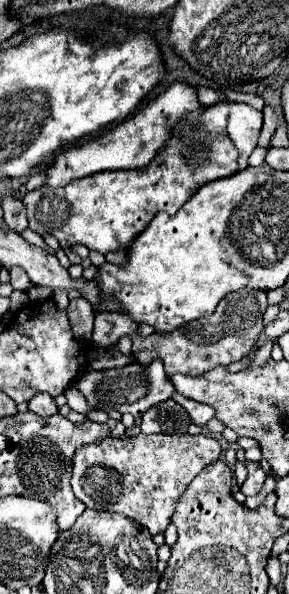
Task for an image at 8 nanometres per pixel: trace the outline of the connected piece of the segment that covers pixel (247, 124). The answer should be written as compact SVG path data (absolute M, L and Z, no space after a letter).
M217 102L213 106L187 112L171 130L171 136L161 148L161 154L157 152L157 156L145 168L97 172L81 180L71 180L65 188L53 190L53 188L41 186L33 192L27 192L23 196L23 204L27 208L29 228L39 236L43 234L55 236L61 248L83 244L89 250L97 250L101 254L129 250L135 236L147 228L147 224L153 220L157 212L163 210L167 214L175 214L203 184L219 178L227 178L247 168L247 158L257 146L261 124L263 124L263 116L259 110L247 104L237 104L237 102Z

